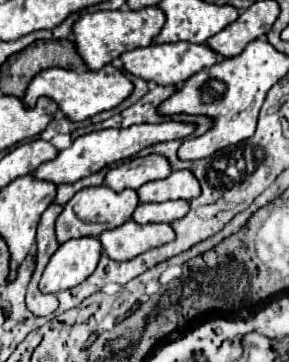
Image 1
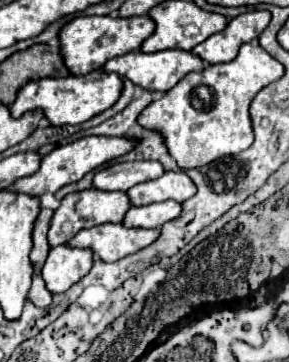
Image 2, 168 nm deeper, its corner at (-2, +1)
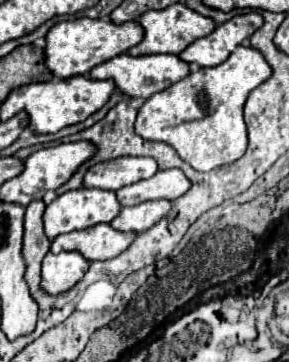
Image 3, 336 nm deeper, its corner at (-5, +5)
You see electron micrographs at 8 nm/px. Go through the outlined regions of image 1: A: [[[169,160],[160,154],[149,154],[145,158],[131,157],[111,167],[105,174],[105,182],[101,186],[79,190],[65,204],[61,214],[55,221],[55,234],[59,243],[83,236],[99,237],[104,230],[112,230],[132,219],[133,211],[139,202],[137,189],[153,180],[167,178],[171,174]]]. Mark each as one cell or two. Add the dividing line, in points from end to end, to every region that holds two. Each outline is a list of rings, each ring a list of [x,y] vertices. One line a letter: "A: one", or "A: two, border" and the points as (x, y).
A: two, border (104, 183), (115, 191), (125, 188), (135, 190)

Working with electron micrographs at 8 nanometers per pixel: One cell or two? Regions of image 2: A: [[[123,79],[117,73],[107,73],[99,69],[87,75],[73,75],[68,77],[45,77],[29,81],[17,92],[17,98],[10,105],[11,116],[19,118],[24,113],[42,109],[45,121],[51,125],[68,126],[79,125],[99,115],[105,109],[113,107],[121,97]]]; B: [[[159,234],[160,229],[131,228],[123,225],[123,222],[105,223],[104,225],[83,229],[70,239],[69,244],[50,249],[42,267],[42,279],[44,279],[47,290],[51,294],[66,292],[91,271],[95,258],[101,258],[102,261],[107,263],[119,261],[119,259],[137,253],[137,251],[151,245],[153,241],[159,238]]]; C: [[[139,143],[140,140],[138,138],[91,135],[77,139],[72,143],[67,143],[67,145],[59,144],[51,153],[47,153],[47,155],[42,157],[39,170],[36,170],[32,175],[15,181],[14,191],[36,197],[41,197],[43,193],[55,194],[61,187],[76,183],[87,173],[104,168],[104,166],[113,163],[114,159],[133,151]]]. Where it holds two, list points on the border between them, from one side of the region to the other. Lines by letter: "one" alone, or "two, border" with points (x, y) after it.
A: one
B: two, border (67, 244), (78, 248), (89, 248), (95, 257)
C: one

